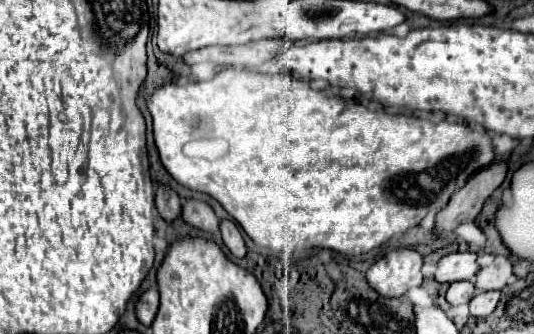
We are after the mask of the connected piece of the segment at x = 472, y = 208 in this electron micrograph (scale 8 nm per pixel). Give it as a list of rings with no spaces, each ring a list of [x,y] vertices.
[[[507,161],[493,163],[473,175],[461,189],[457,189],[449,205],[437,213],[435,231],[451,231],[461,223],[475,221],[485,199],[505,181]]]

